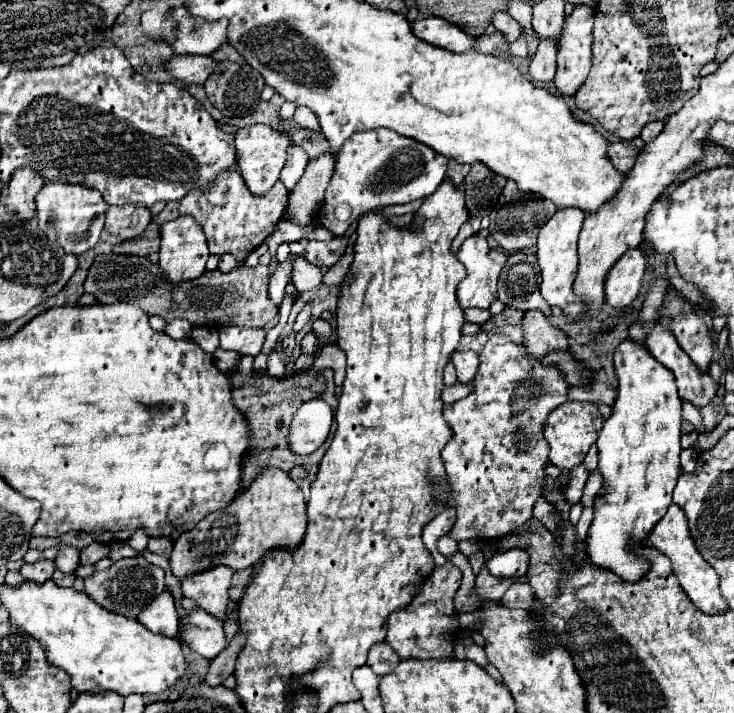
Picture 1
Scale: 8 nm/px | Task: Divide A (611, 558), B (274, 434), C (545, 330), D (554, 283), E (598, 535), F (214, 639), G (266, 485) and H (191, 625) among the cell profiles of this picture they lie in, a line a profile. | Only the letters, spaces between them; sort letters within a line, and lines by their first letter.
A E
B
C
D
F H
G

